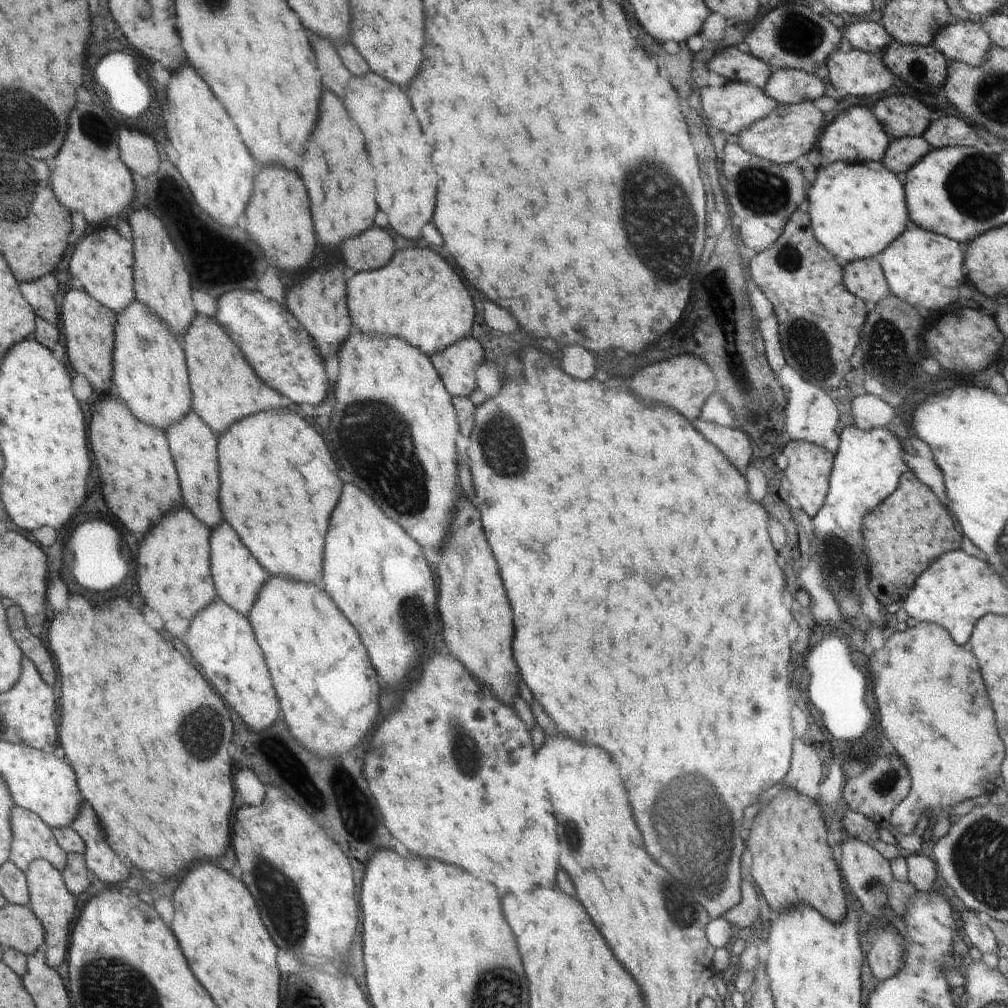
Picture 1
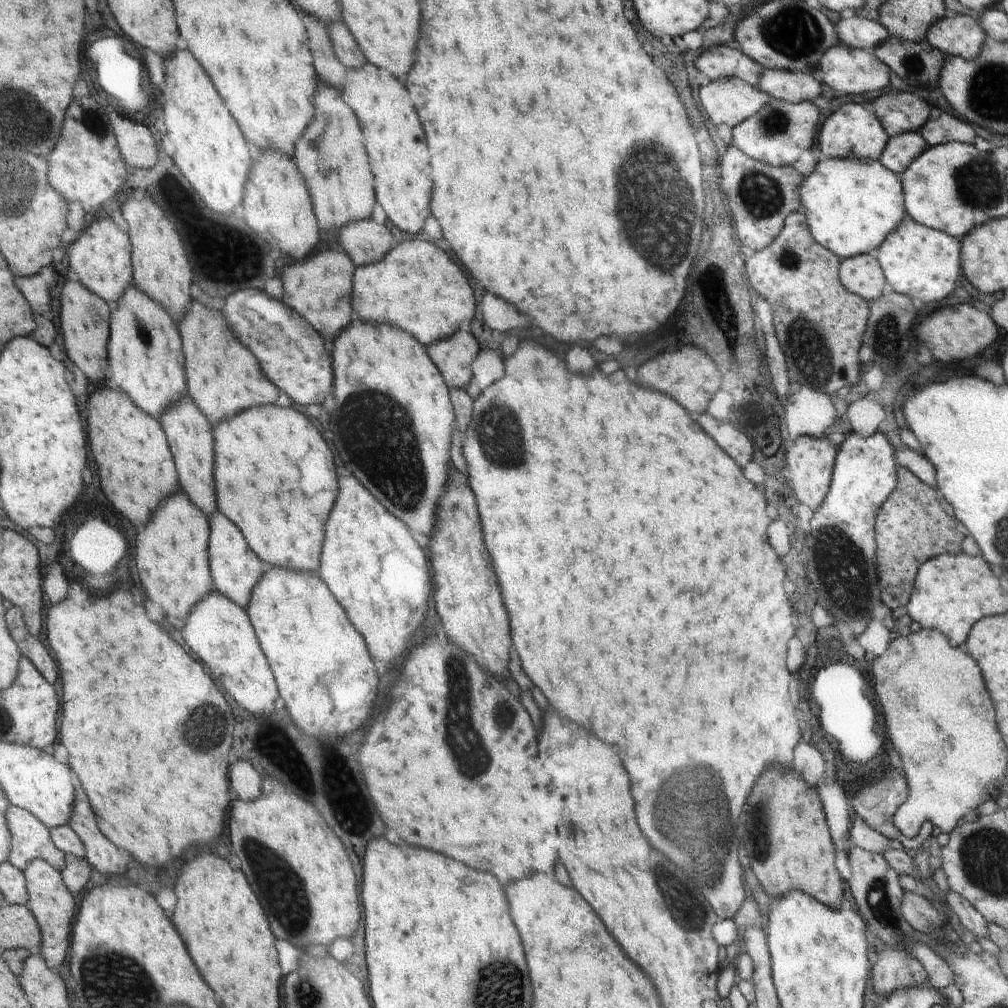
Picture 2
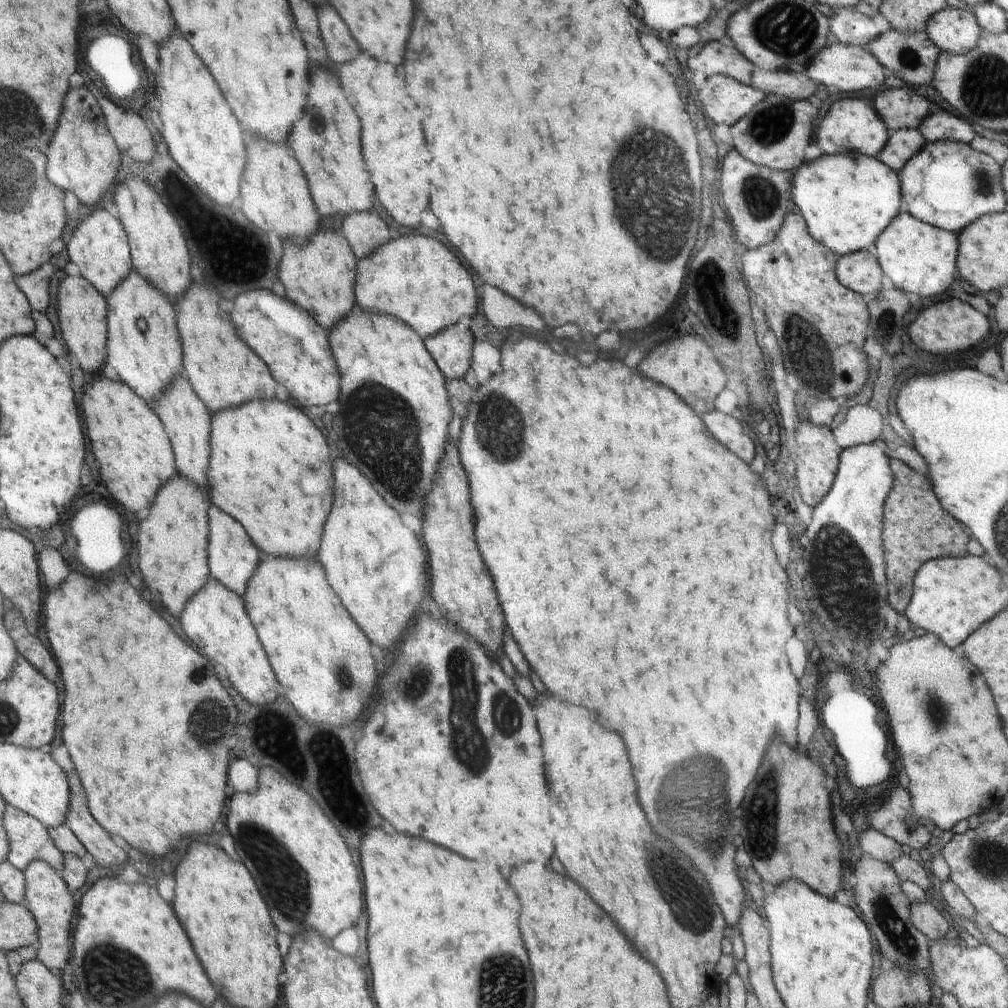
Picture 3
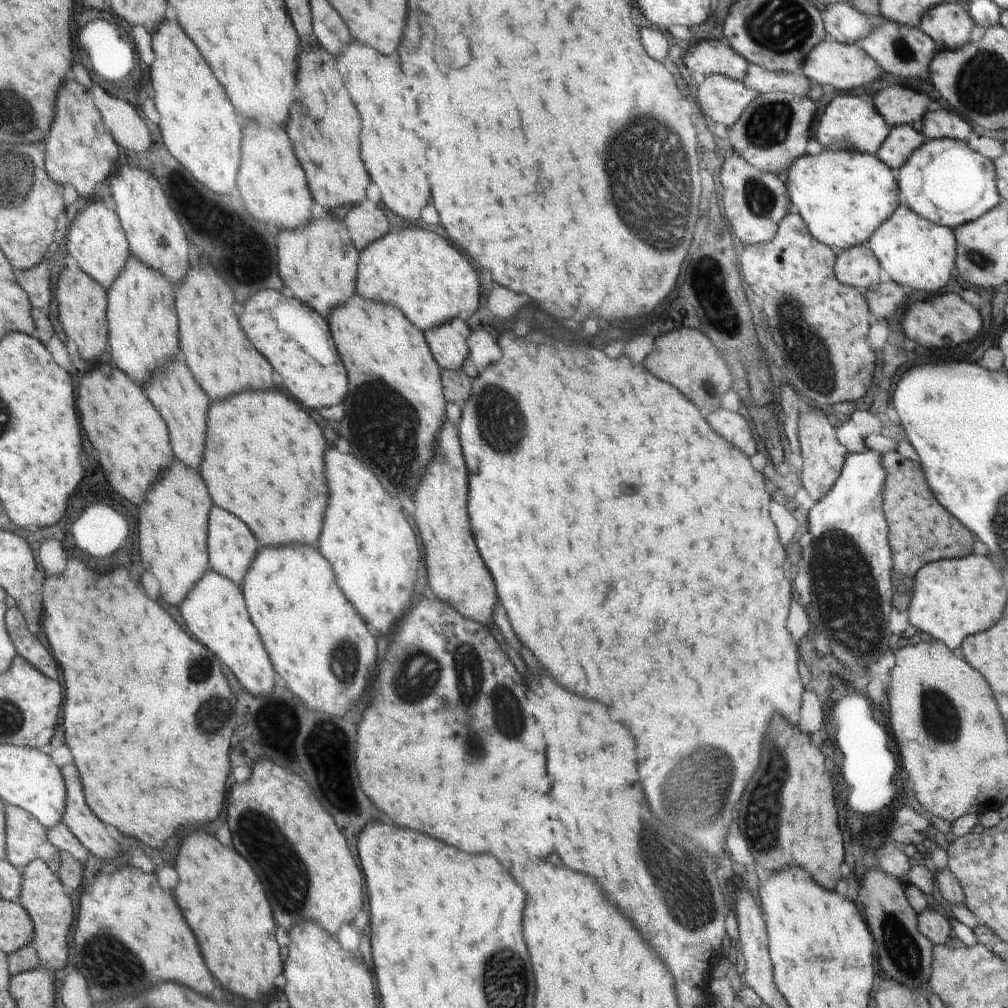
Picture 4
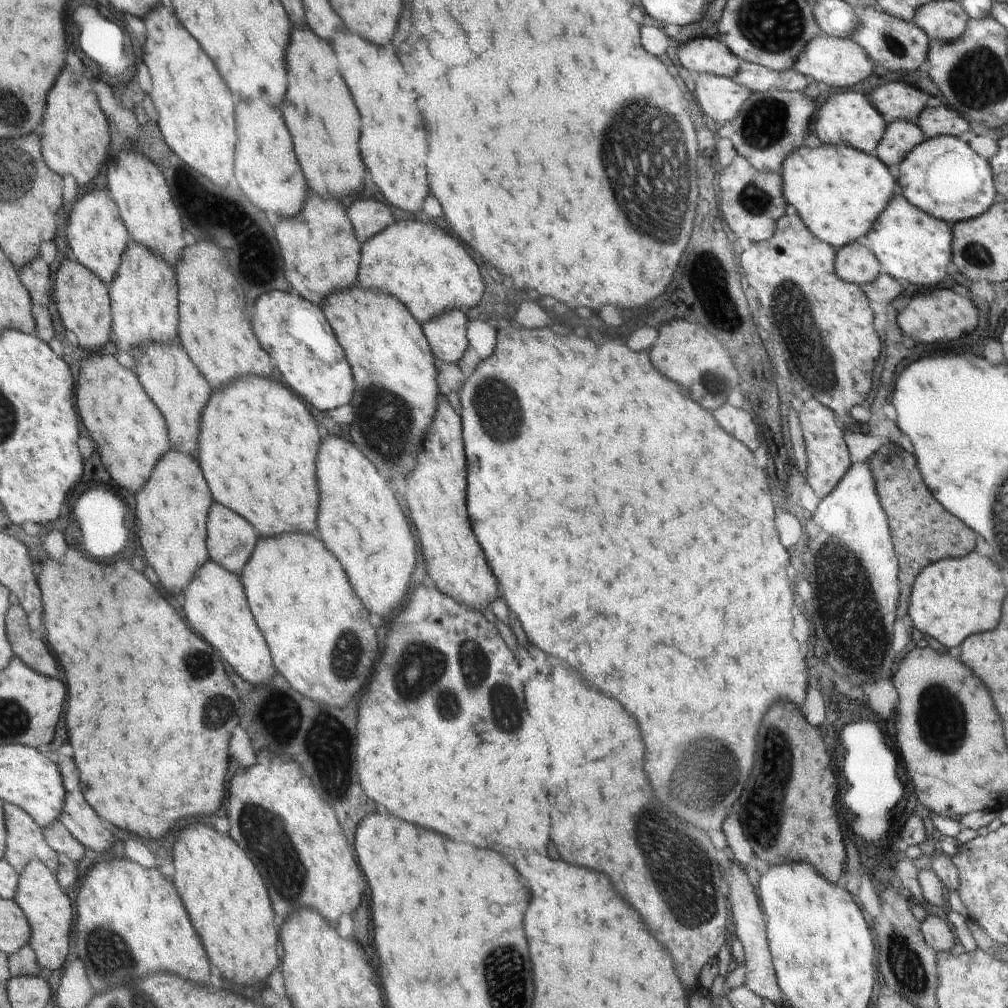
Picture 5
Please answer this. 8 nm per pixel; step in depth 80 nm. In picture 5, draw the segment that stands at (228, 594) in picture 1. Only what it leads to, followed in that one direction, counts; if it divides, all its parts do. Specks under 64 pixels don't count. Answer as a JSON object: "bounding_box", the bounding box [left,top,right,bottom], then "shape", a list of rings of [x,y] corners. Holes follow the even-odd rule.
{"bounding_box":[208,502,260,575],"shape":[[[214,502],[214,512],[210,512],[210,540],[208,540],[210,559],[239,575],[252,558],[258,540],[260,540],[260,536],[256,536],[256,530],[244,518],[240,518],[232,510],[224,508],[222,504]]]}

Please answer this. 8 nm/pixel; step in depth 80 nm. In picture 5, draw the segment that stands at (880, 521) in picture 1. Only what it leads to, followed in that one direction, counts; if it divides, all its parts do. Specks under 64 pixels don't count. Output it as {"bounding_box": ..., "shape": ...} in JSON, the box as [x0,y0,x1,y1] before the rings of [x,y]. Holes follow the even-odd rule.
{"bounding_box":[868,443,976,618],"shape":[[[884,443],[869,459],[868,464],[876,478],[876,488],[881,504],[888,514],[892,530],[893,547],[900,562],[900,598],[898,618],[909,612],[913,584],[918,573],[940,559],[957,559],[974,550],[976,534],[957,516],[944,510],[944,506],[932,494],[924,482],[917,462],[907,450],[896,443]]]}

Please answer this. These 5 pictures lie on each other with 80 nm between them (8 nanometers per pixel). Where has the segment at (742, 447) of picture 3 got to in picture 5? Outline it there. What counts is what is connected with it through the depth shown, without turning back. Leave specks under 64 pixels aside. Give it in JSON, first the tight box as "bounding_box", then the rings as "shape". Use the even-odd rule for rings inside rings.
{"bounding_box":[714,404,758,452],"shape":[[[728,404],[718,408],[714,418],[722,424],[722,428],[726,428],[726,432],[730,432],[736,440],[742,440],[742,444],[746,444],[752,452],[758,448],[753,416],[746,409]]]}

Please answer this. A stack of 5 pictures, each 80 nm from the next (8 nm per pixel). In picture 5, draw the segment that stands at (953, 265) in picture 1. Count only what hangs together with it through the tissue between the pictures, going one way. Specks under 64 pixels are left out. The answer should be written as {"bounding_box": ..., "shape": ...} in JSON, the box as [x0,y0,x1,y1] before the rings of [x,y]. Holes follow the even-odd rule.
{"bounding_box":[863,195,953,286],"shape":[[[904,195],[894,198],[894,204],[886,208],[886,216],[878,220],[878,228],[864,236],[863,241],[881,260],[884,272],[904,284],[916,286],[938,286],[946,276],[946,266],[950,262],[950,248],[953,248],[953,232],[950,226],[935,216],[930,216],[915,207]]]}

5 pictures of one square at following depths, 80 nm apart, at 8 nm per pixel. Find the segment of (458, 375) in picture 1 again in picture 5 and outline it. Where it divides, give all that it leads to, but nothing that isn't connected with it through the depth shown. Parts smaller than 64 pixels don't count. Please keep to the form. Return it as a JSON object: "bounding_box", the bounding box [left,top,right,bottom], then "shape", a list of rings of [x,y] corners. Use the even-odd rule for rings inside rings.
{"bounding_box":[422,308,468,363],"shape":[[[456,308],[454,312],[446,312],[446,316],[430,320],[430,324],[422,324],[436,360],[457,363],[462,358],[468,348],[466,326],[466,316]]]}

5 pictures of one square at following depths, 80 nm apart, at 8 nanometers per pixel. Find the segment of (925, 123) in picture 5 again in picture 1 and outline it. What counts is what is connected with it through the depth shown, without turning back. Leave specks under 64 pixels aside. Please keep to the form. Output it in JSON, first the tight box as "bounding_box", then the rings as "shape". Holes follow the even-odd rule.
{"bounding_box":[922,114,976,149],"shape":[[[945,114],[938,115],[922,136],[929,141],[932,149],[976,144],[976,132],[964,119]]]}

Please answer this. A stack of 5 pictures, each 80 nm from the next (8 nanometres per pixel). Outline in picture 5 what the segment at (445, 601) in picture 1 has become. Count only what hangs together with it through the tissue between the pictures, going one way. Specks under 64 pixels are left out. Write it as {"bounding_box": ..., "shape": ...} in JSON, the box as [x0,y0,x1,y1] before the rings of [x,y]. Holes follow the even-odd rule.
{"bounding_box":[406,392,498,611],"shape":[[[440,392],[437,414],[424,436],[426,452],[420,452],[422,460],[418,460],[418,472],[410,476],[406,492],[410,520],[414,520],[414,528],[420,534],[427,581],[454,600],[480,611],[480,606],[496,598],[498,586],[482,548],[474,538],[468,516],[467,458],[462,429],[460,412],[455,411]]]}

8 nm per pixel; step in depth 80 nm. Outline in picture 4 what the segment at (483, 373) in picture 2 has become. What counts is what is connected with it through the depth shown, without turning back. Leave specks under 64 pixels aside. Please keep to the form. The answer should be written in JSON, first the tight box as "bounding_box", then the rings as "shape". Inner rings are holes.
{"bounding_box":[462,327,501,379],"shape":[[[482,327],[472,330],[466,342],[469,353],[462,369],[471,379],[480,375],[482,370],[501,357],[497,341]]]}

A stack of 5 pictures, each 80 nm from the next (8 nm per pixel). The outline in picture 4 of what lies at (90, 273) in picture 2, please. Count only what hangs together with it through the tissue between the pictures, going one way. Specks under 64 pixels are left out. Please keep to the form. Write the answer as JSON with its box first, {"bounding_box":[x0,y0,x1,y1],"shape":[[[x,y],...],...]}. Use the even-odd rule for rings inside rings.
{"bounding_box":[68,195,133,290],"shape":[[[98,195],[83,211],[76,216],[74,228],[69,232],[68,252],[76,258],[80,268],[100,281],[108,290],[121,278],[125,266],[133,254],[129,235],[122,224],[117,209],[108,208],[108,204]]]}

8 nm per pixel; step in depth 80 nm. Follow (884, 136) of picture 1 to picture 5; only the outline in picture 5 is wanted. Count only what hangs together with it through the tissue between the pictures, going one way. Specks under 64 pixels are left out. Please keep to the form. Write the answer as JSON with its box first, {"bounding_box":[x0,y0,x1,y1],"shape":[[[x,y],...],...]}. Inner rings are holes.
{"bounding_box":[814,92,886,156],"shape":[[[836,92],[820,107],[814,131],[824,145],[851,146],[862,152],[876,156],[876,147],[886,130],[886,120],[874,110],[874,104],[868,102],[860,92]]]}

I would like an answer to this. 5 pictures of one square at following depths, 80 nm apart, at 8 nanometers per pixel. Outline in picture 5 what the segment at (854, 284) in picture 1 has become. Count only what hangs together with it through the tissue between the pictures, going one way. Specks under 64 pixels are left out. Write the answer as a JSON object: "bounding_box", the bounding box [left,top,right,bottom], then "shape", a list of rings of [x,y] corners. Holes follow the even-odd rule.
{"bounding_box":[837,240,880,287],"shape":[[[858,240],[838,249],[837,275],[842,280],[864,287],[880,274],[880,263],[867,244]]]}

